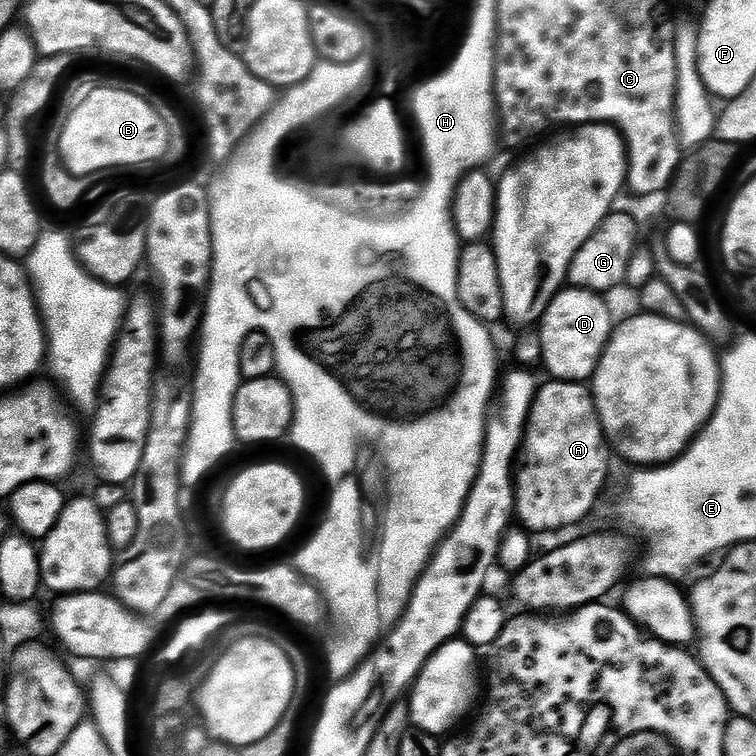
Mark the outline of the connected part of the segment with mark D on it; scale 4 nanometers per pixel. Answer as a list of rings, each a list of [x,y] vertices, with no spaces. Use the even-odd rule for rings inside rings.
[[[569,287],[561,290],[548,303],[538,331],[542,338],[542,364],[548,367],[548,376],[554,380],[571,380],[573,382],[591,381],[600,355],[614,331],[612,312],[603,295],[583,288]]]

